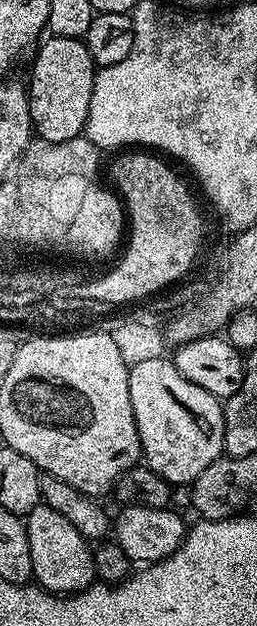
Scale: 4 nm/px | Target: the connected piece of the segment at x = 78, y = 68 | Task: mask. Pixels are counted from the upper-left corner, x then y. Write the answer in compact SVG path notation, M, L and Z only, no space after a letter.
M46 36L36 46L31 60L33 70L27 80L27 92L33 133L40 140L51 143L63 143L67 139L82 136L87 123L87 111L91 107L91 91L97 78L93 56L84 40Z

